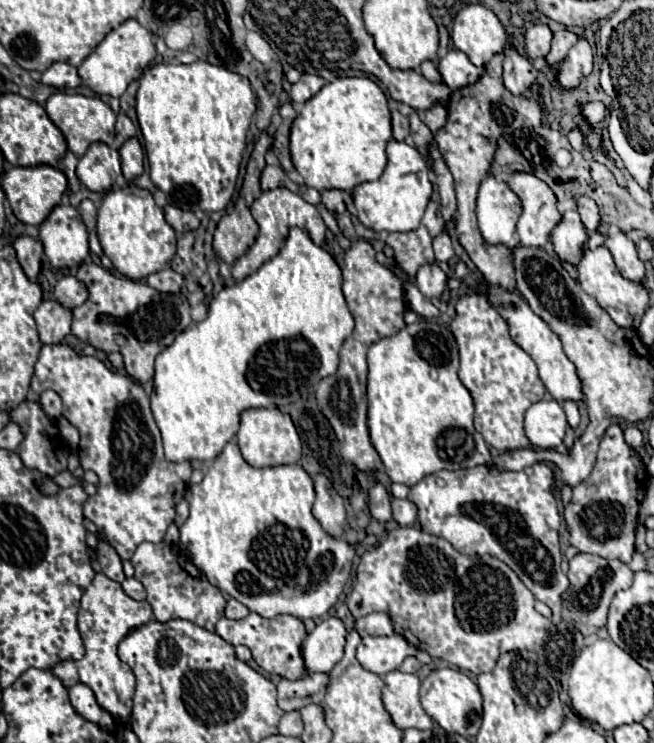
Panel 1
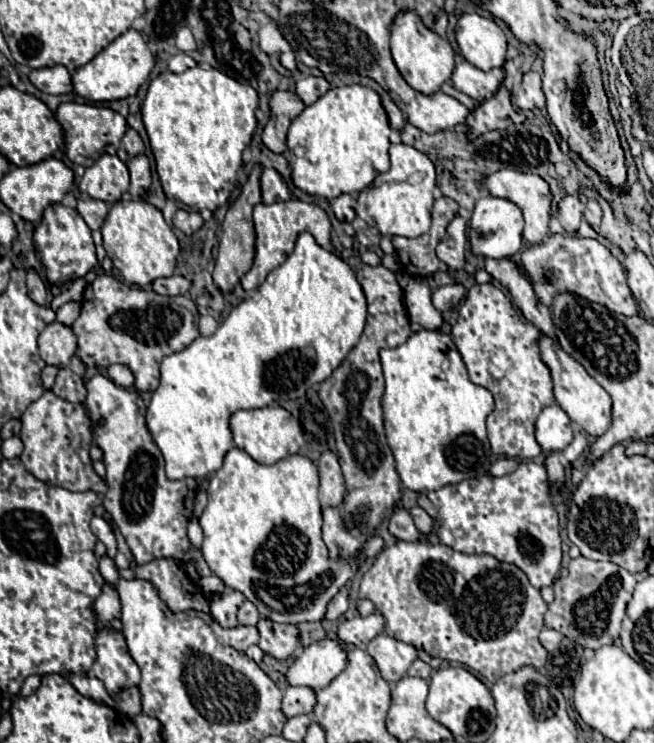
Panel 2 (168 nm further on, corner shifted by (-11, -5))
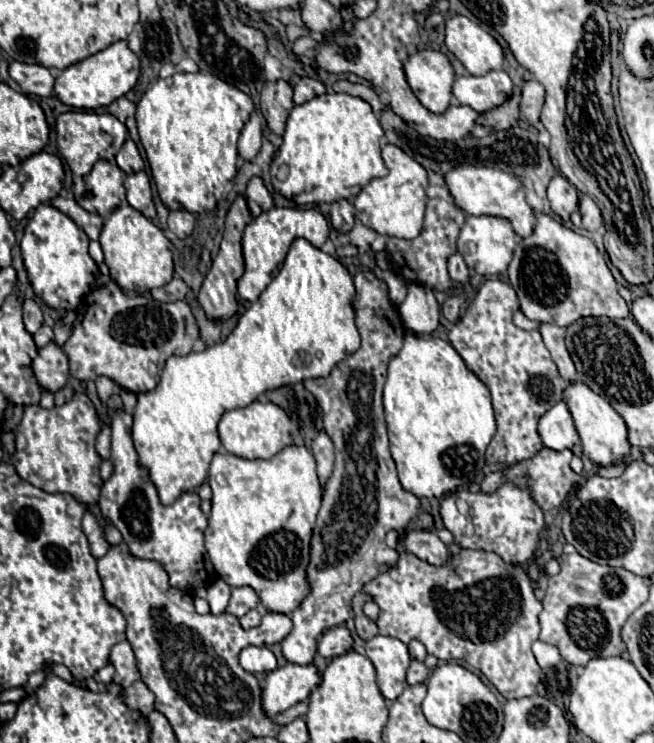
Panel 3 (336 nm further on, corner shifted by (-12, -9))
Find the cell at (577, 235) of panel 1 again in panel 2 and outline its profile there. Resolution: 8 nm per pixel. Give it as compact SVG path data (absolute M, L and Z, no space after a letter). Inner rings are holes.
M565 195L557 205L557 219L567 233L577 233L583 217L583 205L575 195Z

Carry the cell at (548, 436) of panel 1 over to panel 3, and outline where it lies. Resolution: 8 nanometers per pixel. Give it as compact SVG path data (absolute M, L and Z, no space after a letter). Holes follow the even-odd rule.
M564 401L556 403L550 411L546 411L540 417L538 433L542 437L542 443L548 449L564 451L564 449L572 449L574 447L574 443L578 441L578 433L574 429L572 415L570 415L570 411L568 411Z

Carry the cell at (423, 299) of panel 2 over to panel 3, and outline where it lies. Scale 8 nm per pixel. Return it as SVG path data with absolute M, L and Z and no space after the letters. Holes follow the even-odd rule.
M412 283L400 305L400 313L404 325L422 335L434 333L440 325L440 307L434 297L434 289L428 285Z

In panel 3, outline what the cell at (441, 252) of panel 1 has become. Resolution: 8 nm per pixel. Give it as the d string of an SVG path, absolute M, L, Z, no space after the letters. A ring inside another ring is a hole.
M454 253L448 259L448 273L450 273L450 279L454 283L466 283L468 281L468 267L466 267L464 257L460 253Z

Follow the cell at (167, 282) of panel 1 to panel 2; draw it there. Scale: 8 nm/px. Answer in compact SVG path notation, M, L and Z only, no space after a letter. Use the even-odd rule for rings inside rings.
M171 275L165 279L153 281L153 291L159 295L181 295L181 293L187 293L189 287L191 283L183 275Z

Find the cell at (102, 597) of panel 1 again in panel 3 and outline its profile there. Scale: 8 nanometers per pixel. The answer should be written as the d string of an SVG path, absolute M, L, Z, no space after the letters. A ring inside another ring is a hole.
M128 641L116 643L110 651L110 665L116 669L114 681L120 685L132 685L140 679L140 673L136 669L136 659L132 653L132 647Z

